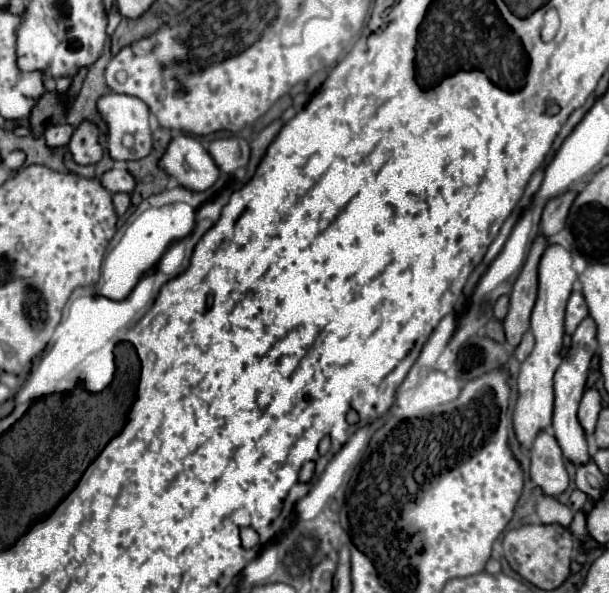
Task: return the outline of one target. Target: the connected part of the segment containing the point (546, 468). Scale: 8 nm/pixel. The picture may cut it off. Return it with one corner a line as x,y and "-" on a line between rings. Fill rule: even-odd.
550,431
538,433
530,449
530,479
536,487
542,487
546,495
558,497
568,487
568,473
564,467
562,451

